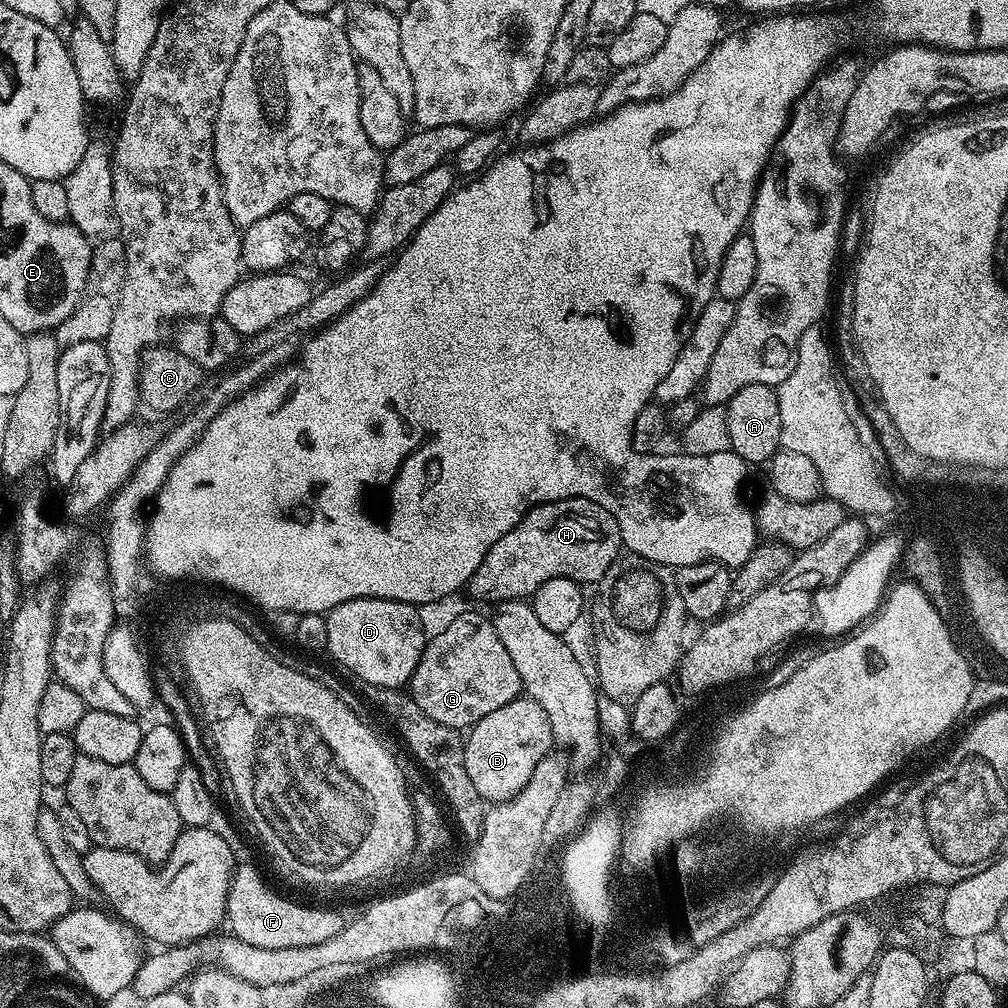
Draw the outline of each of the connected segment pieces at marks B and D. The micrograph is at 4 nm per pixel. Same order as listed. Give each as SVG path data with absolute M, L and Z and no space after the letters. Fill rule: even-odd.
M517 698L500 704L493 712L486 714L486 718L473 724L463 745L466 774L470 774L470 782L474 782L474 790L478 790L478 794L485 802L501 804L503 800L514 798L522 790L522 786L530 782L530 774L534 774L538 762L542 762L542 758L553 751L554 737L550 730L550 722L546 718L546 710L542 710L538 702Z
M362 598L342 602L326 616L327 655L332 655L346 671L353 672L360 679L361 685L373 684L383 688L403 689L411 681L426 651L424 624L416 612L419 612L417 605L407 604L401 600Z

